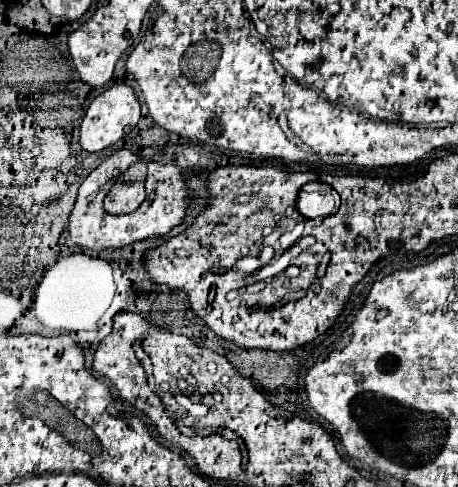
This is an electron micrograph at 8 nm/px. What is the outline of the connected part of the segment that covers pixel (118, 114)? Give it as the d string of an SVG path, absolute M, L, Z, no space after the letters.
M125 82L113 84L103 94L99 94L91 102L91 106L87 108L85 118L81 122L81 138L79 138L79 144L87 152L105 150L111 144L115 144L117 140L121 140L127 132L131 132L137 126L139 118L141 118L141 104L139 104L139 100L135 96L135 90L129 84L125 84Z

